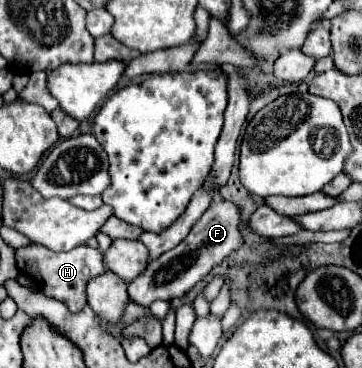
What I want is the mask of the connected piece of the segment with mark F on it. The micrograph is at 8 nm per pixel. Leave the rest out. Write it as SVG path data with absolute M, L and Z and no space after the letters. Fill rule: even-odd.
M216 194L210 208L192 226L190 234L170 252L164 252L158 260L148 264L148 268L128 284L130 298L142 306L150 306L154 300L172 300L184 296L212 268L222 264L222 260L228 254L236 252L242 244L244 238L240 234L240 208L234 202L224 200L220 194Z

